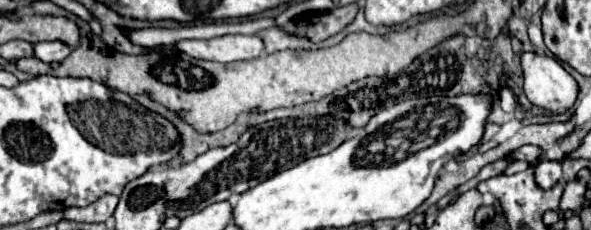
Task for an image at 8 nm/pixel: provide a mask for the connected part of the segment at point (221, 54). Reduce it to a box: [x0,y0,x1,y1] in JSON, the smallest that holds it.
[176,35,264,63]

